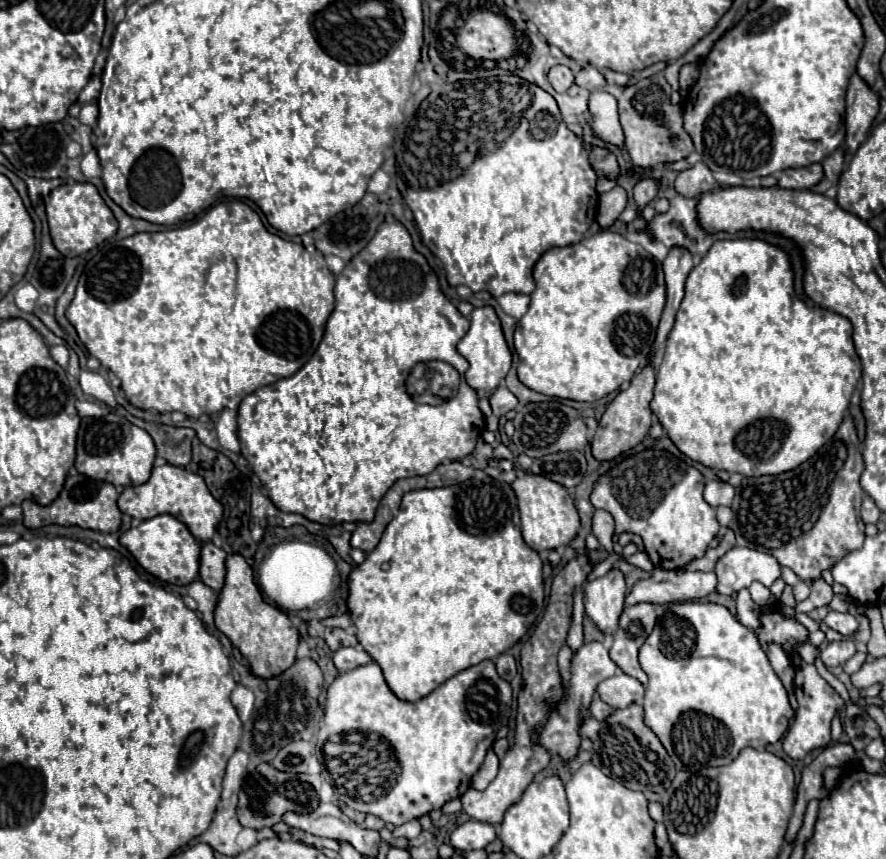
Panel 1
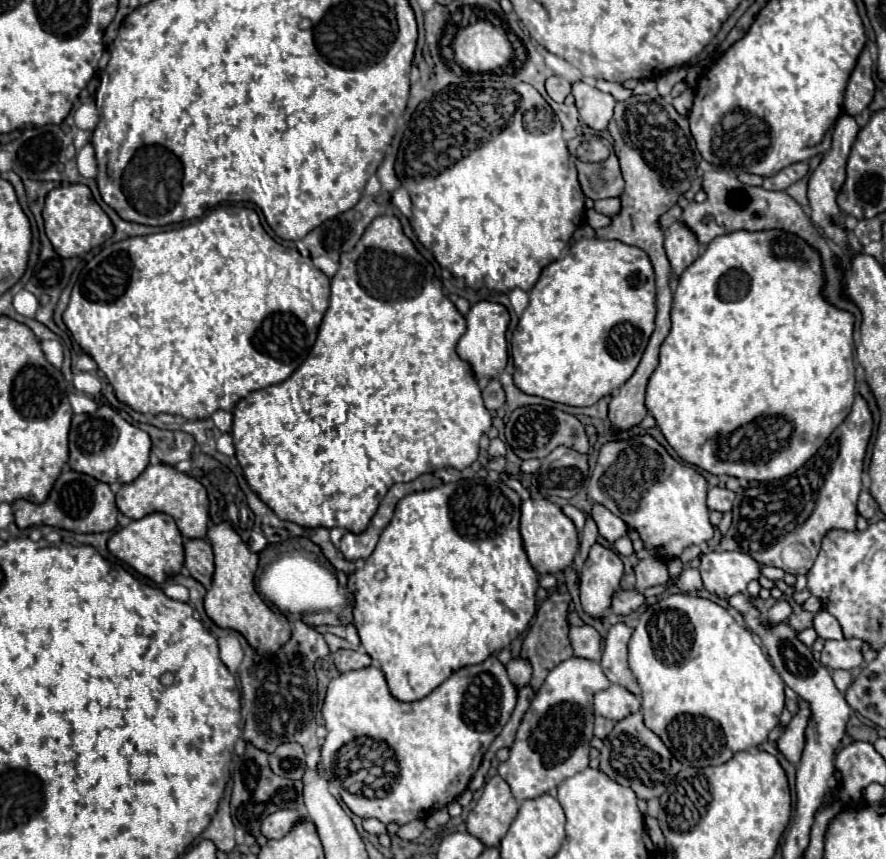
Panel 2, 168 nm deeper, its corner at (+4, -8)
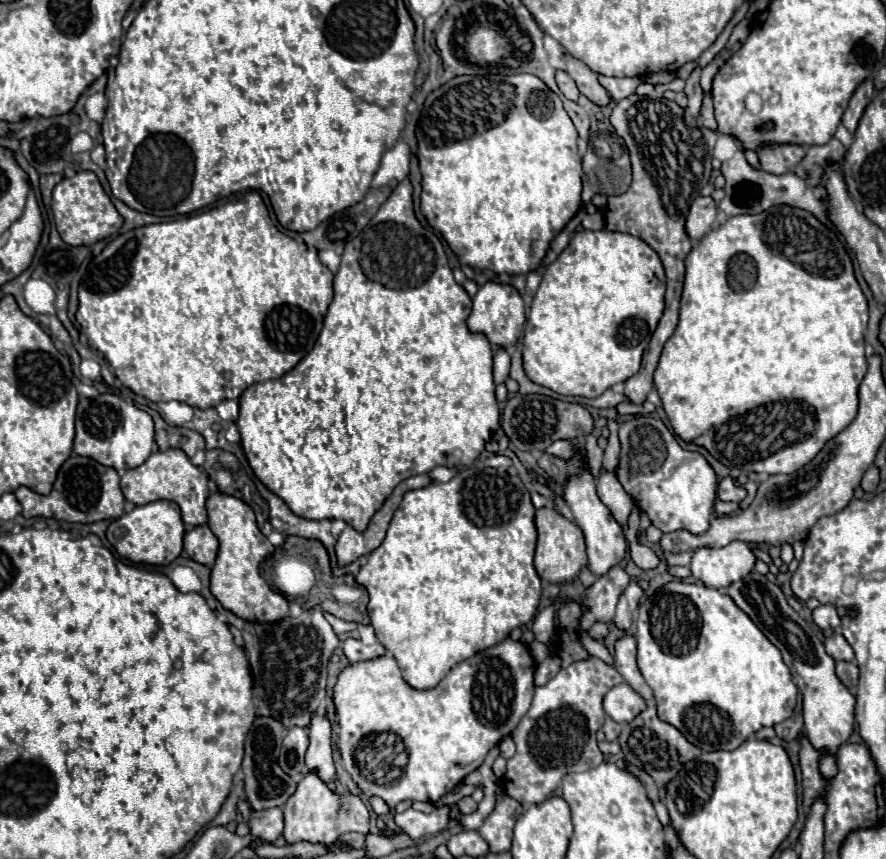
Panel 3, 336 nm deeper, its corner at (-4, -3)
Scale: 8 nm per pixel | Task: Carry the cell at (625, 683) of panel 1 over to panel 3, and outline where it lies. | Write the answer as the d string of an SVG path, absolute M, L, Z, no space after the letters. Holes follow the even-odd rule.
M619 684L611 688L605 698L603 698L603 708L609 718L613 718L619 724L631 722L639 712L645 708L645 700L629 686L629 684Z

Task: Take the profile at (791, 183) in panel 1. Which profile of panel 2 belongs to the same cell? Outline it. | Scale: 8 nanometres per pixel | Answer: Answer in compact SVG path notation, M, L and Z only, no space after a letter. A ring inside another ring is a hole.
M793 163L789 167L785 167L783 171L779 171L773 177L767 177L763 181L763 189L771 189L771 191L785 191L789 185L797 183L799 179L803 179L809 173L809 165L807 163Z

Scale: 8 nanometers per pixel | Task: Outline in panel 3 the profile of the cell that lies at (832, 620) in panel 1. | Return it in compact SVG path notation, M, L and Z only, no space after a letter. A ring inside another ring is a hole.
M819 606L813 610L813 622L821 628L821 630L827 630L827 628L839 628L841 620L839 620L839 614L837 614L837 608L835 606Z

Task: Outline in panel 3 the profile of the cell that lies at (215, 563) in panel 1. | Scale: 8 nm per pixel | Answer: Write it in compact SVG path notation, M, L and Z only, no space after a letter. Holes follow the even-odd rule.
M207 524L193 526L183 536L183 548L189 554L189 558L193 558L195 562L213 566L217 556L217 538Z

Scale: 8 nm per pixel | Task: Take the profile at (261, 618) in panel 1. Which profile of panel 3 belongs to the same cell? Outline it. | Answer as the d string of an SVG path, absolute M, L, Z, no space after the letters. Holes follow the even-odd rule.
M215 492L207 498L209 528L219 540L219 552L215 564L211 566L211 594L223 604L223 608L245 620L257 622L277 622L289 614L289 602L283 594L273 592L269 584L261 578L259 562L263 562L271 552L273 544L257 528L255 512L243 500Z

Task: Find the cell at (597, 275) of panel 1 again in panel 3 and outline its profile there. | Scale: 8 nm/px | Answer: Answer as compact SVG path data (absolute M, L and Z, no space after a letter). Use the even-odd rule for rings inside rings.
M581 230L569 246L543 272L533 296L523 340L523 366L529 380L565 396L597 398L617 382L631 378L639 366L643 350L663 314L665 272L657 252L631 234L611 230Z

